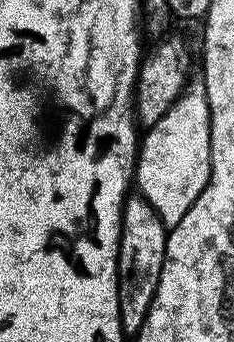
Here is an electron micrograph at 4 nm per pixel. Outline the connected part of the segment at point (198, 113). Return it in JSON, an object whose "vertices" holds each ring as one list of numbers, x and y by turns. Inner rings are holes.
{"vertices":[[193,80,177,103,154,126,144,131,139,142,135,186,140,197,155,208,159,220,172,228,187,216,187,208,199,200,211,172,211,112,204,81]]}

